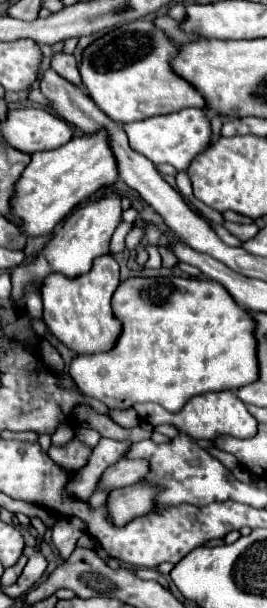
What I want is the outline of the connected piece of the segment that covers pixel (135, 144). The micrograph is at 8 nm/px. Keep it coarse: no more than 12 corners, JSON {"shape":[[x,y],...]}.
{"shape":[[200,108],[126,124],[136,152],[186,170],[212,142]]}

